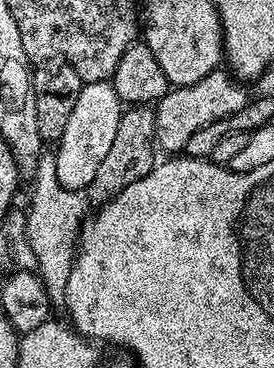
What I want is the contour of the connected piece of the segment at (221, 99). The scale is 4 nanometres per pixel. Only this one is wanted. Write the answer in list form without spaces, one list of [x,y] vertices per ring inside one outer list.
[[[219,67],[212,70],[207,77],[200,79],[194,85],[180,85],[171,88],[169,93],[156,102],[154,109],[154,140],[157,148],[163,154],[178,155],[183,152],[200,127],[225,117],[231,117],[240,107],[244,107],[248,94],[241,80],[235,79],[225,68]]]

